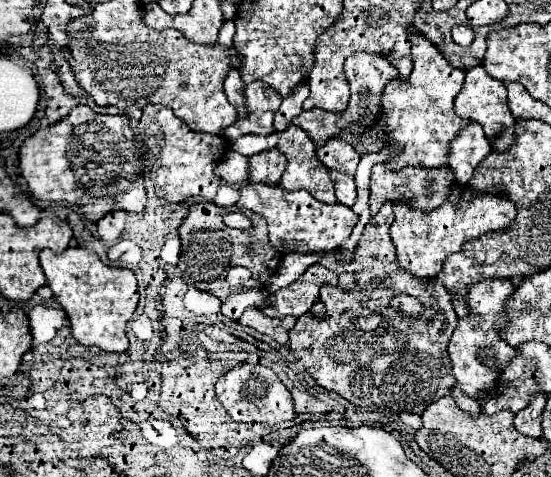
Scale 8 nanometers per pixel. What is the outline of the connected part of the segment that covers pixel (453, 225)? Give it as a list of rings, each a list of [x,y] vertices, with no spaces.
[[[453,183],[447,195],[447,203],[439,205],[433,211],[421,211],[411,201],[399,201],[393,204],[395,221],[389,227],[393,245],[397,249],[397,265],[409,271],[415,277],[429,277],[433,279],[441,267],[447,255],[453,251],[459,251],[465,241],[477,239],[489,231],[505,231],[511,229],[515,223],[515,205],[507,199],[497,199],[495,195],[477,193],[471,189],[471,185]]]

